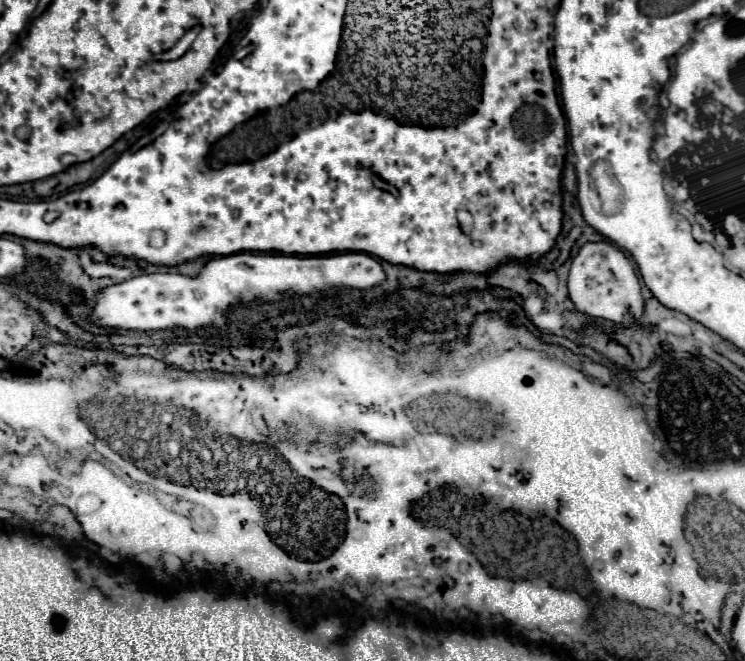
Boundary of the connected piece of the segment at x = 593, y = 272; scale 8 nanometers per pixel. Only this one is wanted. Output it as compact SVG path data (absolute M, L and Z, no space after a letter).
M589 242L579 250L571 264L567 286L575 310L589 318L603 318L613 324L629 326L643 316L645 302L633 264L617 246L609 242Z

